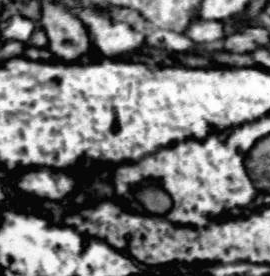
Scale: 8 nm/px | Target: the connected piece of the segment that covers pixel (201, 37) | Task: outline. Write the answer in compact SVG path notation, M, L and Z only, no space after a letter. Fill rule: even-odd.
M193 20L193 22L189 24L189 28L185 30L185 34L187 34L195 44L203 46L203 44L221 40L223 30L221 30L221 22L199 22L199 20Z

